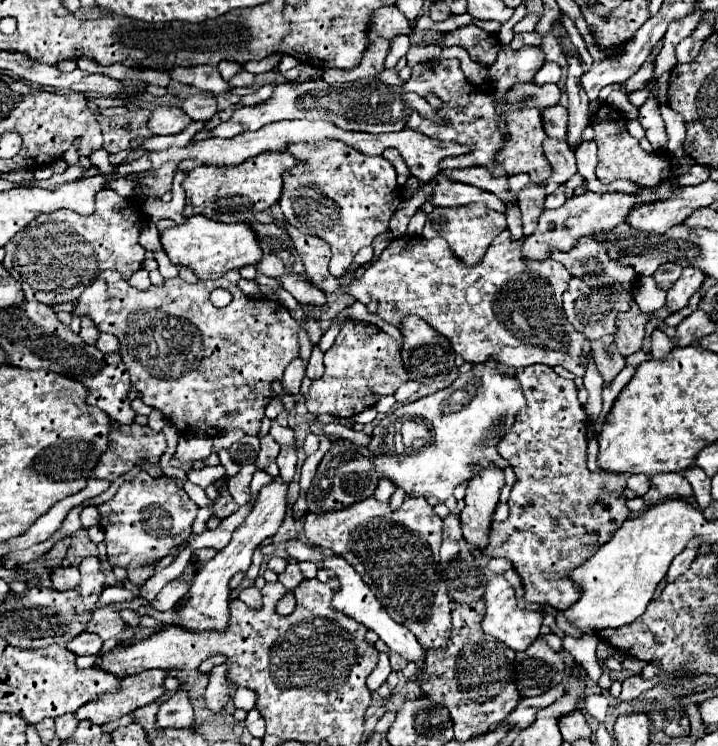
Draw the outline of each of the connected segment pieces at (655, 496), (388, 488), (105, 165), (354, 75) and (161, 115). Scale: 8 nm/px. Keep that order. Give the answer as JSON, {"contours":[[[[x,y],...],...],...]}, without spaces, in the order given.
{"contours":[[[[662,473],[662,475],[652,477],[652,487],[644,495],[644,503],[648,507],[652,507],[652,505],[656,505],[664,499],[670,499],[670,497],[690,499],[692,495],[694,495],[694,491],[682,473]]],[[[382,479],[374,495],[376,495],[376,499],[386,499],[386,501],[388,501],[394,491],[396,491],[396,485],[394,485],[392,481],[388,481],[388,479]]],[[[98,149],[98,151],[94,151],[90,156],[90,161],[92,161],[92,165],[94,167],[98,167],[98,171],[100,173],[106,173],[106,171],[110,171],[112,169],[112,165],[110,165],[110,161],[108,161],[108,153],[104,151],[104,149]]],[[[396,5],[390,7],[380,7],[374,11],[370,23],[368,23],[368,39],[370,44],[366,47],[362,63],[354,69],[342,71],[342,69],[328,69],[324,73],[324,79],[328,83],[344,83],[344,81],[354,81],[362,77],[374,77],[384,70],[384,62],[392,39],[396,35],[408,35],[410,33],[410,23],[402,15],[402,11]]],[[[160,105],[152,111],[148,119],[148,129],[152,135],[176,135],[184,131],[192,119],[180,107],[166,107]]]]}

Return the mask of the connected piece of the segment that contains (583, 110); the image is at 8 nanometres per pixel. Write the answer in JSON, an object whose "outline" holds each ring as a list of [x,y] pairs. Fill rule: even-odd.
{"outline":[[[568,57],[568,81],[566,81],[566,95],[568,95],[568,139],[566,143],[570,149],[576,149],[582,143],[582,131],[586,125],[590,125],[590,111],[588,111],[588,99],[584,89],[580,87],[580,75],[578,67],[580,61],[576,57]]]}

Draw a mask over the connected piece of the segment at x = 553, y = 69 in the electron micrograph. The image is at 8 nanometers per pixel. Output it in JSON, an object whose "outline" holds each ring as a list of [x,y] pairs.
{"outline":[[[546,61],[544,65],[542,65],[542,69],[536,73],[536,77],[534,77],[534,83],[536,85],[546,85],[546,83],[558,83],[560,81],[560,67],[558,67],[558,63],[550,63],[550,61]]]}

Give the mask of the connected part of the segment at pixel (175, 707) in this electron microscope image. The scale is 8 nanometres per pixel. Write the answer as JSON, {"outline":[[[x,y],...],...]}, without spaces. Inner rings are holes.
{"outline":[[[182,685],[180,691],[170,697],[166,703],[160,705],[156,713],[156,727],[166,729],[166,727],[176,727],[176,729],[192,729],[194,727],[194,711],[188,699],[188,687]]]}

